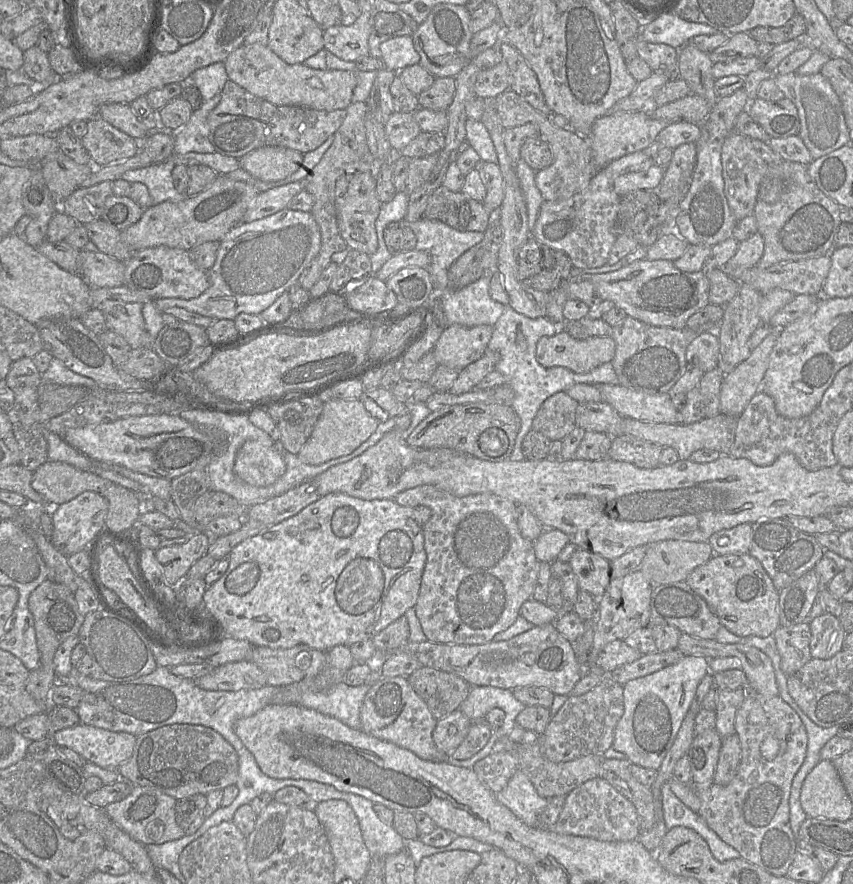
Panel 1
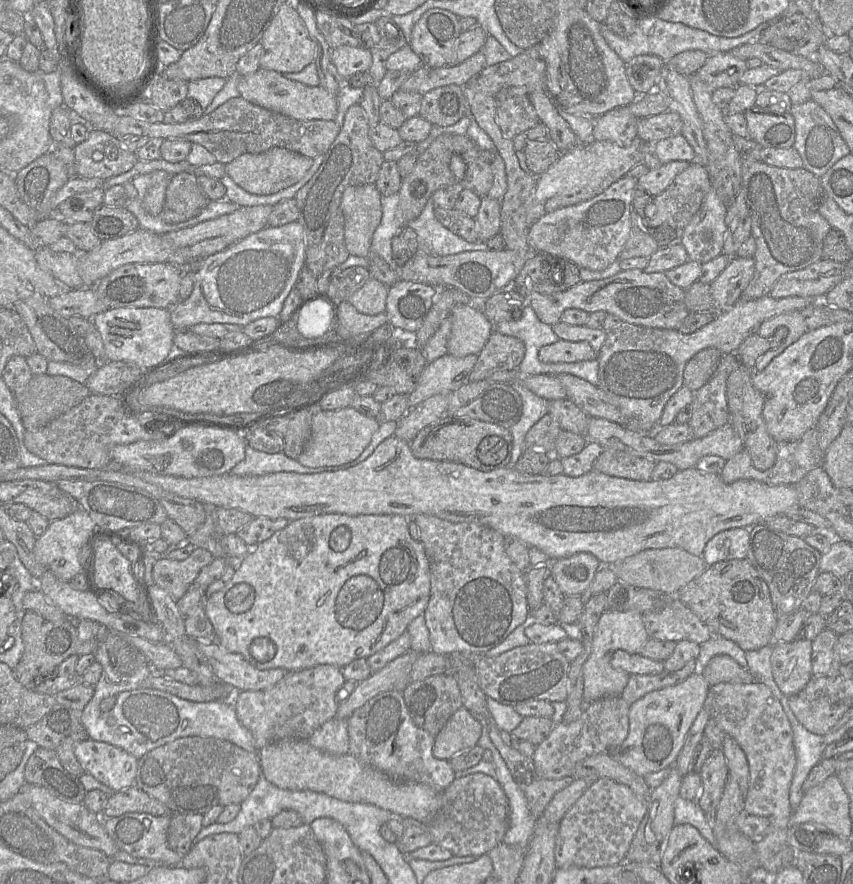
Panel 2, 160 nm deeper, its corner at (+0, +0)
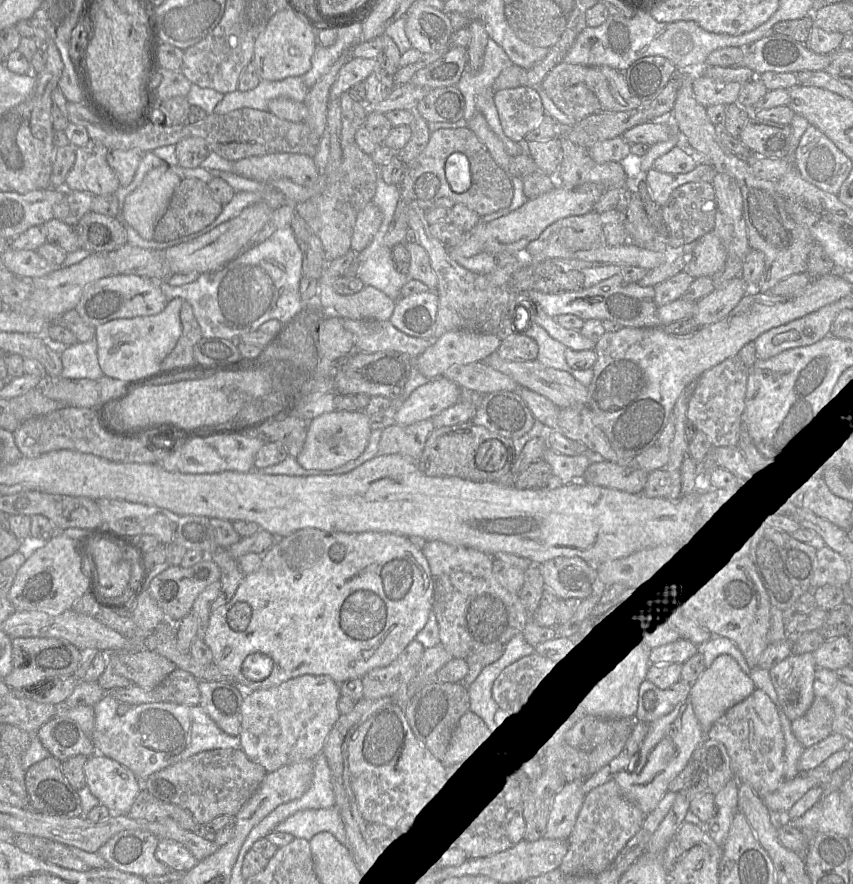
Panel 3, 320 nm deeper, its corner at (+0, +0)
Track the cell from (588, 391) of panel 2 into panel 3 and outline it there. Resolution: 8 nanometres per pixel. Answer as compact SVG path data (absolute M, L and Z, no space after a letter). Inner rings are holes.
M497 352L489 355L485 359L485 362L492 368L511 377L519 385L519 387L527 388L548 398L560 409L574 405L588 405L588 387L582 385L576 378L566 371L547 367L540 363L537 359L531 361L506 360L501 358Z

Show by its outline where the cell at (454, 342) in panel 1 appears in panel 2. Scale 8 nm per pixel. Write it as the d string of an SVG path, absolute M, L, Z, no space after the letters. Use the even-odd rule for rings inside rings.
M449 353L428 363L416 388L408 395L408 410L437 394L450 394L469 382L478 355L455 357Z

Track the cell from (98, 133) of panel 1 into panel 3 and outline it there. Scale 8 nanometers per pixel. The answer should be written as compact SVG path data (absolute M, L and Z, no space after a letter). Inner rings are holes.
M89 140L87 144L76 148L75 163L66 177L64 188L68 191L87 191L95 196L115 194L120 187L115 171L107 161L109 150L100 142Z

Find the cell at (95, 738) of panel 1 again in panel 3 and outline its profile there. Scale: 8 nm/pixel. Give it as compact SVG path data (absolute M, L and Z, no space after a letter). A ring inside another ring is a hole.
M98 752L87 757L84 775L92 795L108 808L112 817L128 815L142 789L142 783L130 769Z

